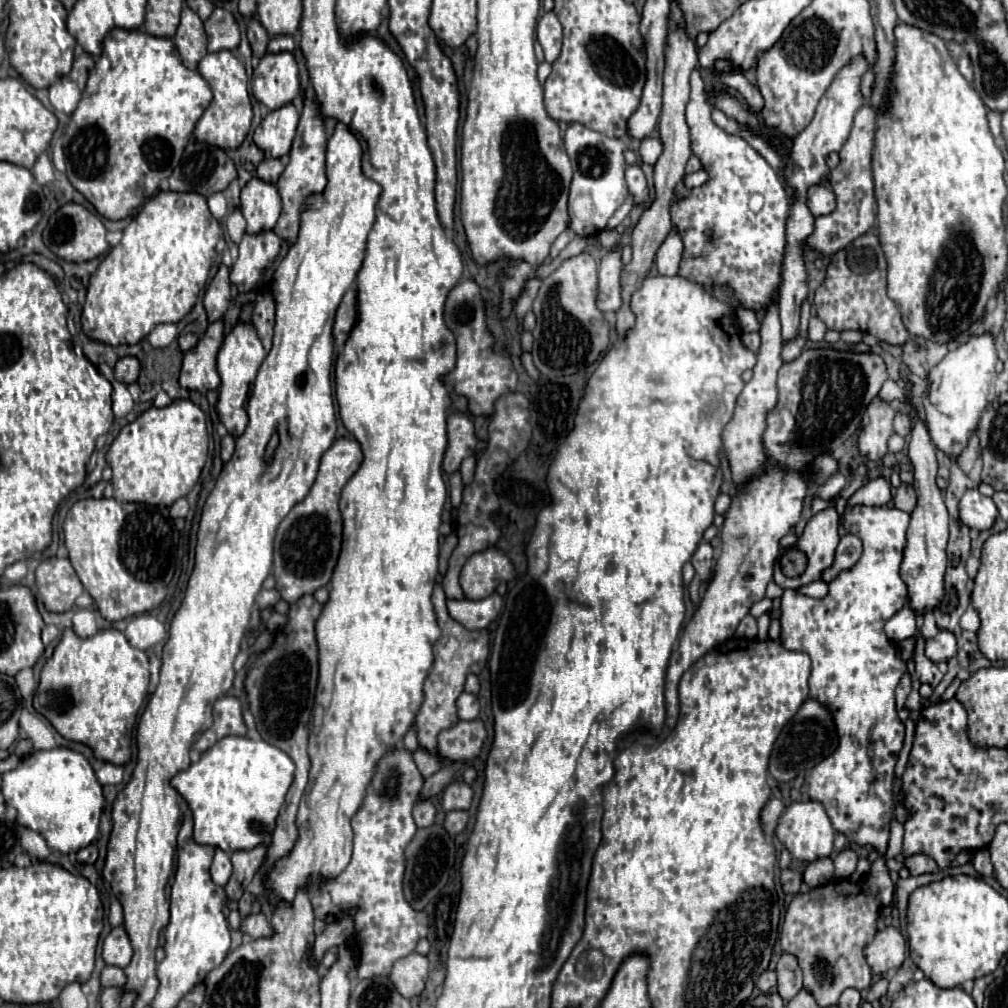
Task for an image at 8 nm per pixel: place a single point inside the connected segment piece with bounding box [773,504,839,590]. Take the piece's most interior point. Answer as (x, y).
(819, 539)

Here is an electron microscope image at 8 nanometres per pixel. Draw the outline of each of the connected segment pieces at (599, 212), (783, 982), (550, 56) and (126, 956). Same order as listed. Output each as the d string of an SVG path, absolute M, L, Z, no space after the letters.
M577 122L569 124L563 142L573 164L573 180L569 194L569 228L573 228L579 236L593 236L607 226L609 218L615 214L615 210L625 202L629 194L623 178L627 168L627 144L621 138L609 138Z
M787 952L781 954L777 964L777 980L779 980L777 990L785 1002L789 1002L789 998L793 998L803 988L803 974L793 954Z
M553 10L543 12L543 16L539 18L539 24L537 24L537 38L539 38L541 46L543 46L545 60L547 60L547 62L555 62L557 56L559 56L559 52L561 52L563 34L561 34L559 18L555 16Z
M117 926L109 932L109 936L103 942L103 952L101 952L103 960L107 966L117 966L117 968L125 968L131 962L133 956L133 948L131 942L123 930L123 926Z

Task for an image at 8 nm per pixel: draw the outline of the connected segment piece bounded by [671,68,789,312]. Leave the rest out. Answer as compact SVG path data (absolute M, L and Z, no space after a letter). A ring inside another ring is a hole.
M699 68L691 74L691 98L685 110L685 120L689 126L691 150L701 160L703 170L709 174L709 180L693 188L687 198L671 206L671 224L683 240L683 256L679 264L679 276L685 280L703 284L703 286L729 286L735 298L755 312L769 308L781 286L781 266L785 254L785 224L789 218L789 196L781 182L777 182L777 172L767 164L767 160L741 136L727 134L717 128L711 118L711 108L705 102L705 84L701 80ZM751 194L761 194L765 204L759 212L751 212L749 198Z

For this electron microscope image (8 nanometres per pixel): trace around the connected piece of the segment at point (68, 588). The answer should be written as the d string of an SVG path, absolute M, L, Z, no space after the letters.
M47 558L39 564L37 592L49 612L67 612L73 608L77 596L83 592L83 584L77 578L67 558Z

